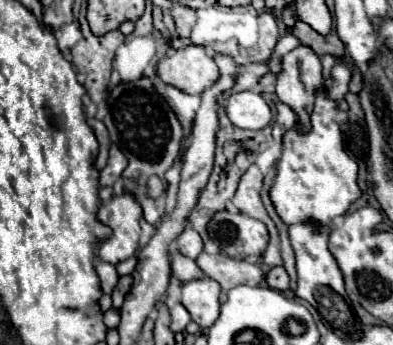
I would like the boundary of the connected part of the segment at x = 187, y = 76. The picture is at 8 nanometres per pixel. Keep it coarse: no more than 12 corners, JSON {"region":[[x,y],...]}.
{"region":[[199,45],[173,49],[157,75],[189,95],[219,79]]}

